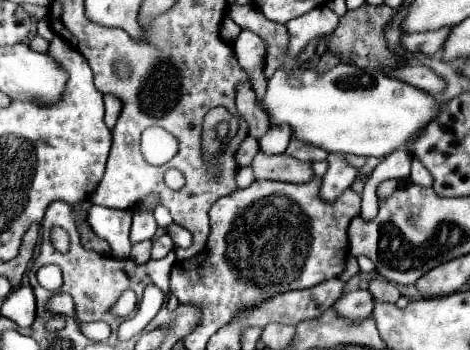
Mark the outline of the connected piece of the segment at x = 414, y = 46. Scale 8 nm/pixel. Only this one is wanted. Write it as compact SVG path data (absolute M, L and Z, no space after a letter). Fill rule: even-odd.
M441 28L435 32L427 32L427 34L425 32L405 34L405 36L401 36L401 48L405 48L411 54L421 52L425 56L433 56L441 50L443 40L447 38L447 32L449 32L449 28Z

